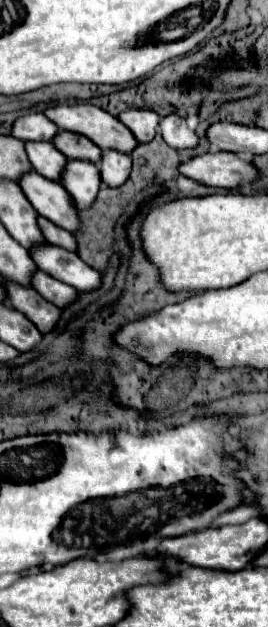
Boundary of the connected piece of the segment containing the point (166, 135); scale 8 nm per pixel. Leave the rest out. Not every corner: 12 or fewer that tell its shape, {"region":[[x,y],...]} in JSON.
{"region":[[178,115],[160,121],[172,149],[192,149],[198,135]]}

